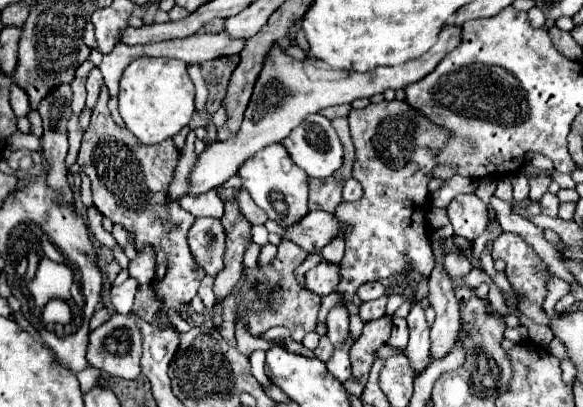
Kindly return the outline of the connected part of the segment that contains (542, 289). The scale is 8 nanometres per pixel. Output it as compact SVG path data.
M503 232L493 244L493 258L503 258L507 262L505 276L511 282L511 286L515 286L515 290L519 290L523 294L523 304L519 306L519 310L525 316L529 316L531 320L535 320L537 324L547 324L547 318L543 316L543 300L547 296L547 286L545 286L543 274L539 272L539 268L545 268L545 264L535 254L535 250L531 246L527 246L521 236L511 234L511 232Z

